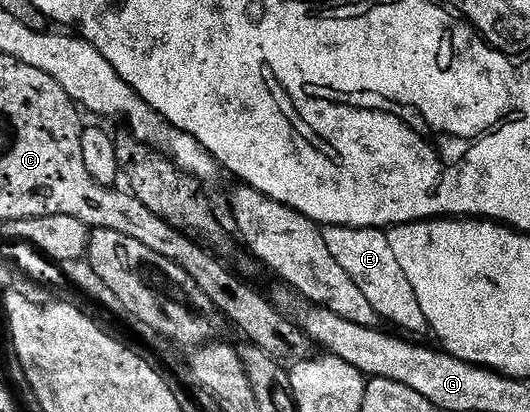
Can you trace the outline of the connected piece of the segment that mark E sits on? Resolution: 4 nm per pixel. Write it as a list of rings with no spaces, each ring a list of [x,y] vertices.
[[[330,225],[323,227],[322,235],[332,260],[336,260],[336,264],[340,264],[340,268],[344,268],[348,276],[352,276],[360,292],[367,297],[379,316],[395,322],[410,334],[427,331],[426,317],[420,309],[420,304],[417,303],[416,292],[413,291],[412,284],[408,283],[408,276],[401,271],[383,229]]]

